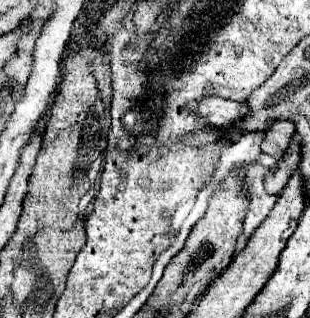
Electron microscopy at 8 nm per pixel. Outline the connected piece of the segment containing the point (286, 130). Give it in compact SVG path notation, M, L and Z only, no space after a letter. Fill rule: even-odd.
M276 121L272 127L268 127L264 143L262 143L262 151L282 159L282 155L288 151L290 143L292 143L292 135L294 135L294 123L290 121Z

